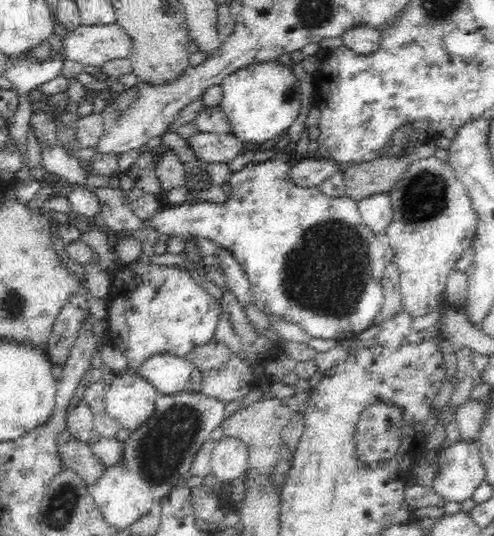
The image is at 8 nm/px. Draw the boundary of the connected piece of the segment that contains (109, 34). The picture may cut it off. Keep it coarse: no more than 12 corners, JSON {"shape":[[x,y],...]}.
{"shape":[[116,23],[80,26],[62,42],[65,60],[101,67],[130,59],[131,37]]}

